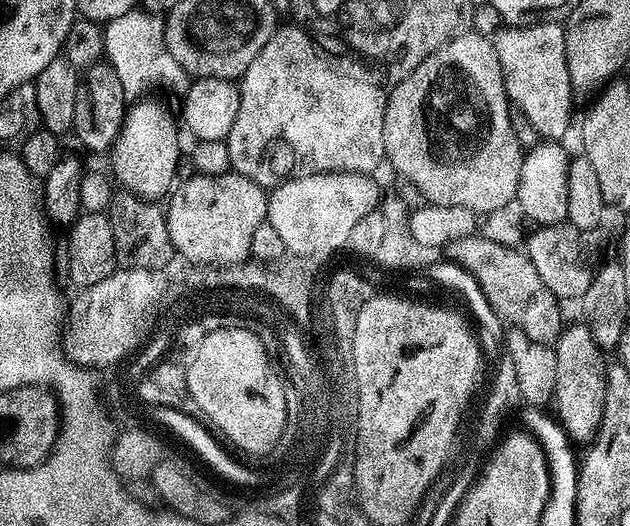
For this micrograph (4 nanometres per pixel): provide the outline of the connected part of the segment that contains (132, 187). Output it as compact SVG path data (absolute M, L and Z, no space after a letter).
M137 100L137 105L133 109L131 106L125 112L120 134L116 136L110 150L112 156L110 173L121 190L133 193L146 201L155 202L160 199L156 197L167 198L177 180L181 130L178 128L177 118L176 121L172 118L171 111L162 102L142 100Z

